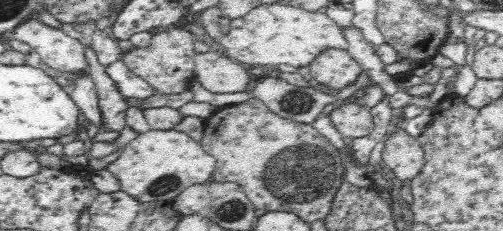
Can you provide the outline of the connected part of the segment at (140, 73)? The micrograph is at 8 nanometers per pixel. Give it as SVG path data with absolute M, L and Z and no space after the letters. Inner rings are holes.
M179 27L159 30L152 34L148 46L134 48L123 54L124 64L151 88L161 94L181 94L195 77L195 39L191 32Z

